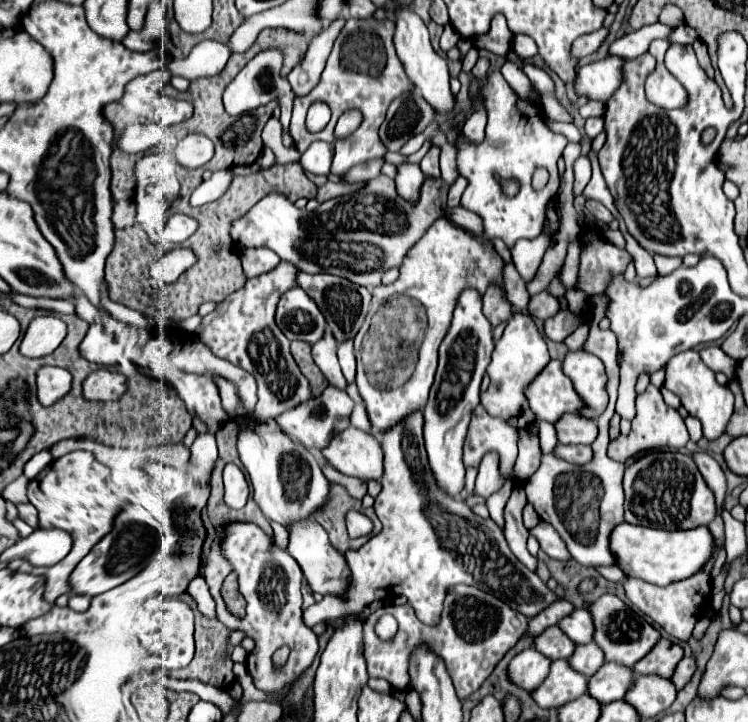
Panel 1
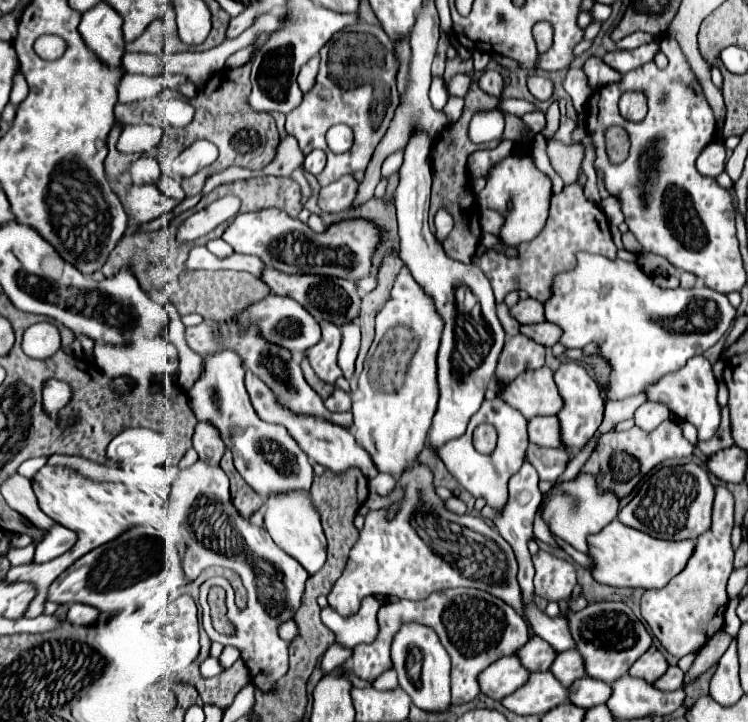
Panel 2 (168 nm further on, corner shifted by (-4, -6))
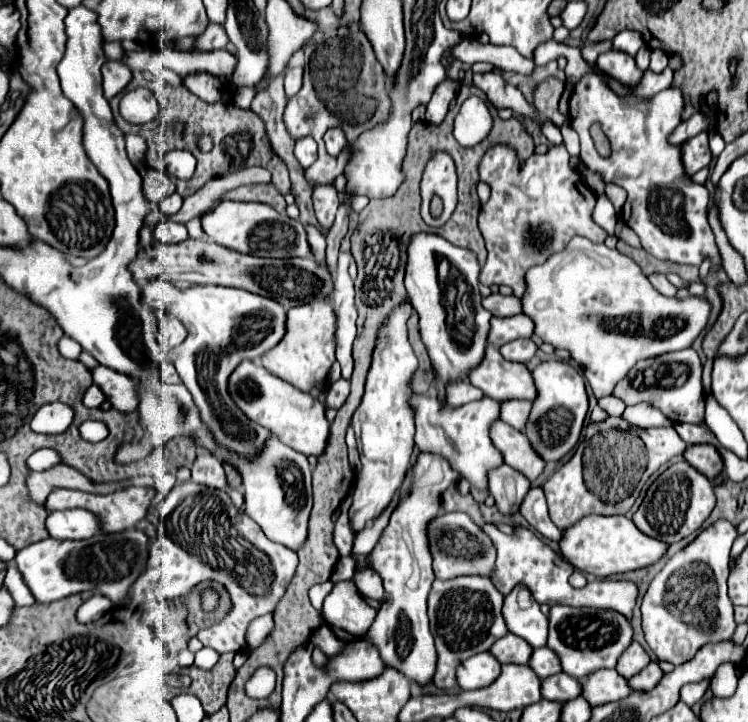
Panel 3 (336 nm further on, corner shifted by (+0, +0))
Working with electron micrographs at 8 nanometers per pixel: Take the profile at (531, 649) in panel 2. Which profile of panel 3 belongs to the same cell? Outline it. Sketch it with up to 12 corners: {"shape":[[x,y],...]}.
{"shape":[[504,635],[490,653],[500,663],[526,665],[530,645]]}

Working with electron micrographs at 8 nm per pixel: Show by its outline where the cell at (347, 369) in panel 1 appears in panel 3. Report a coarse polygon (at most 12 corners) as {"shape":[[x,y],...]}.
{"shape":[[340,253],[334,281],[336,359],[350,379],[356,337],[350,255]]}

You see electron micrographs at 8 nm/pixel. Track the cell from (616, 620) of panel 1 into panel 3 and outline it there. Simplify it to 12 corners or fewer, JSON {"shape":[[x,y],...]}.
{"shape":[[550,607],[546,647],[584,681],[630,643],[620,613]]}

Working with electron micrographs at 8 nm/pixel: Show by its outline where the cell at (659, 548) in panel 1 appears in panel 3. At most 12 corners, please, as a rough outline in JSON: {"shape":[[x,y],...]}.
{"shape":[[624,515],[562,531],[564,561],[594,577],[652,565],[666,543]]}

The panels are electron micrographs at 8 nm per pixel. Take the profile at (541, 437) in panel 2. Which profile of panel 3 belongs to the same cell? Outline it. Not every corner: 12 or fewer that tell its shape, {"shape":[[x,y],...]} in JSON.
{"shape":[[530,401],[500,403],[500,419],[518,431],[526,425]]}

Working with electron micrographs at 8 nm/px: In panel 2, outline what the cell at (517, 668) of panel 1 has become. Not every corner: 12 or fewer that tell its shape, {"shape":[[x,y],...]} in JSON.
{"shape":[[514,657],[482,671],[482,693],[500,701],[530,679]]}

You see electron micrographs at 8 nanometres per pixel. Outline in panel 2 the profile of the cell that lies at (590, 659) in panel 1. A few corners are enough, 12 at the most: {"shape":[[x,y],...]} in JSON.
{"shape":[[576,649],[558,653],[550,671],[564,687],[586,675]]}

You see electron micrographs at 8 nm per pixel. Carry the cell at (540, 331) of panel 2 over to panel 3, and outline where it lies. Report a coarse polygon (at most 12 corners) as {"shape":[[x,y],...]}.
{"shape":[[518,313],[492,317],[488,343],[530,337],[534,323]]}

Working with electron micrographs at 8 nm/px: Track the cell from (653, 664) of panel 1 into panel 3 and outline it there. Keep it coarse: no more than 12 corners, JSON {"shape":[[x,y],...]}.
{"shape":[[638,641],[620,655],[616,671],[630,679],[650,663]]}

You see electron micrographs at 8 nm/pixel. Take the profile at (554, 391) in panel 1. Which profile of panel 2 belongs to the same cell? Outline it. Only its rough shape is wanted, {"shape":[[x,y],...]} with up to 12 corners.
{"shape":[[548,367],[500,393],[528,421],[558,415],[562,395]]}

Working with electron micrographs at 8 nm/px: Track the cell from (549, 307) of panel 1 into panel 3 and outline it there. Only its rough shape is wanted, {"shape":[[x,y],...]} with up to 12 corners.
{"shape":[[492,293],[482,299],[482,307],[494,317],[520,313],[520,299]]}

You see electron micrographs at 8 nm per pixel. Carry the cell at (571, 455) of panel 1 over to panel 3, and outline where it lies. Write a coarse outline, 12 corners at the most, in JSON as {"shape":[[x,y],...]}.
{"shape":[[496,419],[492,445],[504,463],[530,481],[546,463],[530,449],[522,431]]}

